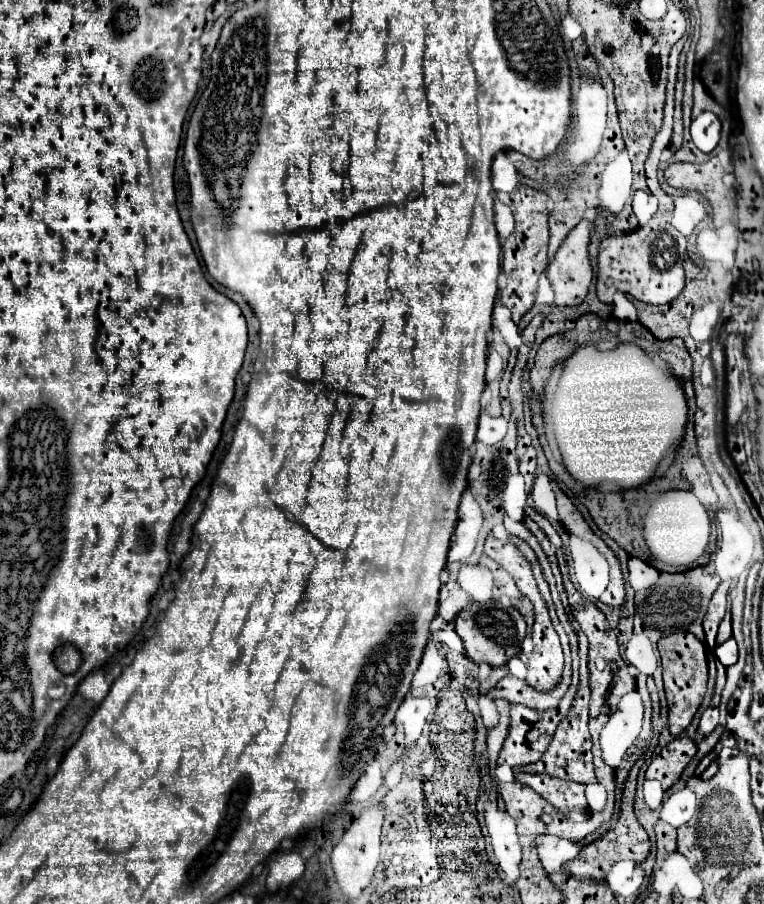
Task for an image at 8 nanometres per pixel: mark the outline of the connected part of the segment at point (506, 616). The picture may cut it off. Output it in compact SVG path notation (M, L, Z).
M474 603L468 609L460 611L456 617L456 633L464 641L466 655L472 657L476 663L488 663L492 667L508 663L508 659L520 651L520 645L526 635L524 633L526 627L522 625L526 625L526 621L516 607L498 609L490 603Z

